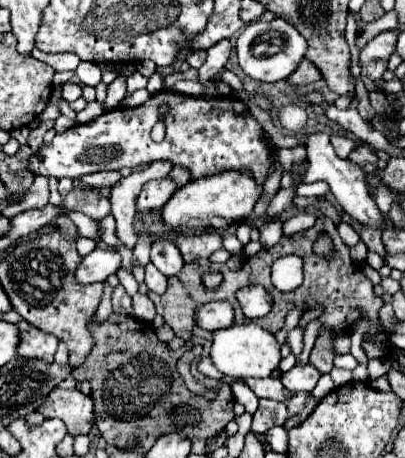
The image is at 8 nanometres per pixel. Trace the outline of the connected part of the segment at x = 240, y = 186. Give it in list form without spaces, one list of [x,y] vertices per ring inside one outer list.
[[[223,172],[223,176],[209,176],[203,180],[189,182],[175,190],[169,202],[161,208],[161,220],[169,228],[215,228],[225,230],[231,224],[247,218],[261,196],[261,188],[251,180],[251,176],[243,176],[241,172]]]

